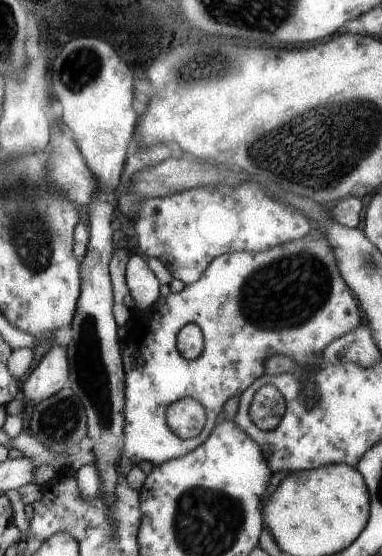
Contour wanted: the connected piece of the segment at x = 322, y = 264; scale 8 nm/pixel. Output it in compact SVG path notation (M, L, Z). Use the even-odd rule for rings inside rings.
M325 238L319 240L303 240L294 239L291 241L283 242L281 245L272 247L267 251L260 253L252 251L236 251L233 253L224 253L220 255L214 262L210 264L209 268L203 274L203 277L191 285L185 285L185 287L179 293L169 293L167 297L162 300L156 301L148 310L139 322L133 326L132 331L124 339L122 339L123 346L123 361L125 362L125 371L127 378L127 387L125 390L126 406L125 406L125 438L124 438L124 455L131 459L135 465L147 468L148 466L160 466L165 462L185 457L189 452L196 450L203 442L206 442L210 435L214 432L216 426L216 420L224 408L224 404L232 398L232 396L238 396L239 398L264 374L264 362L276 354L284 354L284 356L290 356L297 366L302 366L302 369L314 368L317 363L311 360L312 356L320 356L325 350L325 346L329 342L334 341L338 337L341 337L344 333L348 333L354 327L358 326L360 322L360 310L358 310L358 304L352 296L352 291L348 288L348 285L342 280L340 276L336 259L334 258L330 245L326 242ZM190 323L197 324L204 333L205 336L205 349L204 352L195 359L187 359L181 355L178 348L178 341L182 330L186 325ZM184 397L190 397L196 399L204 408L208 411L208 424L205 429L195 436L194 438L180 438L176 436L176 433L170 424L168 424L167 410L170 404L174 401L183 399Z

